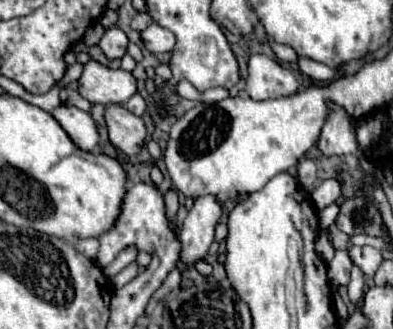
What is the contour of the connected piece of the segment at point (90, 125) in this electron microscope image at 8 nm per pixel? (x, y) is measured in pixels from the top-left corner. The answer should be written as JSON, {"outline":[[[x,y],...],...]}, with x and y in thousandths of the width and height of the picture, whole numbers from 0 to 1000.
{"outline":[[[153,316],[148,328],[132,334],[132,353],[142,359],[142,371],[163,389],[163,401],[178,413],[178,426],[198,450],[219,462],[239,462],[254,413],[249,413],[249,389],[229,340],[214,340],[193,322]]]}

